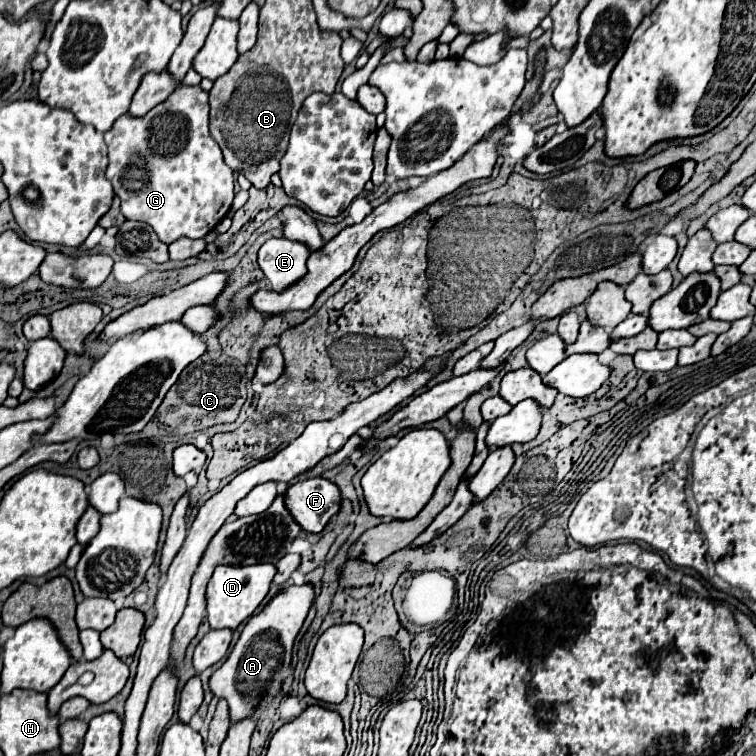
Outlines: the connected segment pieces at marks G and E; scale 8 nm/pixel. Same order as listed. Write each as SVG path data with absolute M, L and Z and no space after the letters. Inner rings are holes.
M179 85L163 103L159 103L153 111L149 111L145 117L131 117L131 115L121 115L121 119L117 119L117 123L105 133L105 145L107 145L107 151L109 151L109 169L107 169L107 179L113 183L113 189L115 189L115 195L121 199L121 213L131 219L131 221L143 221L147 225L153 227L153 231L157 233L157 237L169 245L181 237L187 237L187 239L203 239L225 215L227 211L231 209L231 203L233 203L233 171L223 163L223 155L221 155L221 149L217 147L215 139L211 137L209 133L209 103L207 103L209 95L197 85L197 87L187 87L187 85Z
M285 237L269 239L259 249L259 267L271 289L277 293L285 291L305 275L307 259L309 249L303 243Z

